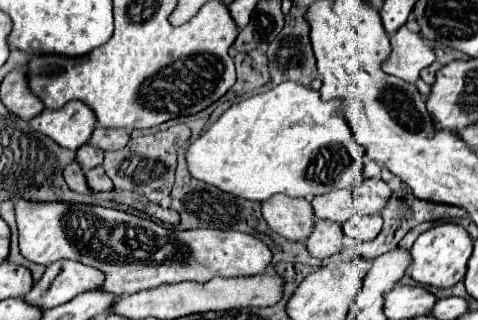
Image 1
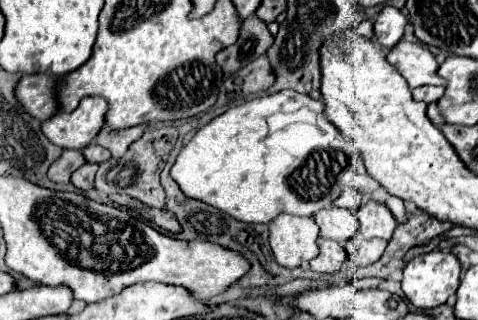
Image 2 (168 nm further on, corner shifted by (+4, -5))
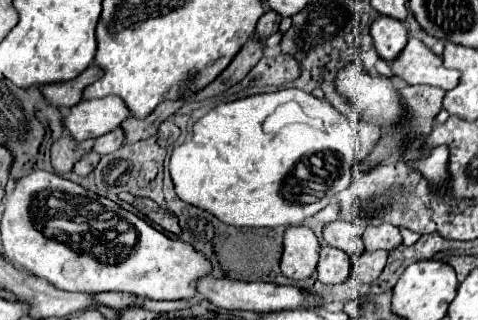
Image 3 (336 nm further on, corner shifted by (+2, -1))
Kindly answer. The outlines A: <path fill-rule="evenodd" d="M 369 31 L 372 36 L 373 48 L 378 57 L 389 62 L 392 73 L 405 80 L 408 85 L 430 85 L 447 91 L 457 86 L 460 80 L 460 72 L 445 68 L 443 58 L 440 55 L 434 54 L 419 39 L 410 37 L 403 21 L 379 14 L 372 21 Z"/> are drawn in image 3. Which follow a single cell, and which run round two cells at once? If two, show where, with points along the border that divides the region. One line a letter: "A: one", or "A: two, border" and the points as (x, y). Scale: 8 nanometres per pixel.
A: two, border (409, 36), (405, 45), (389, 62)

